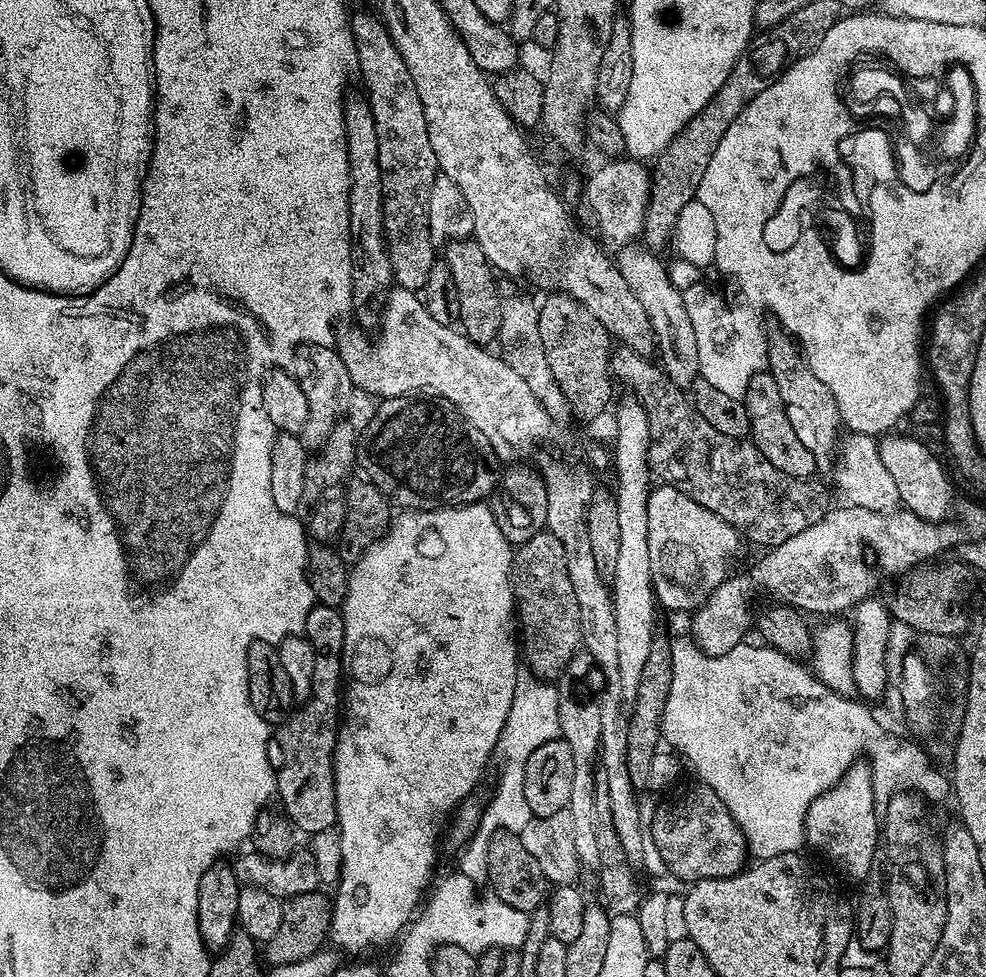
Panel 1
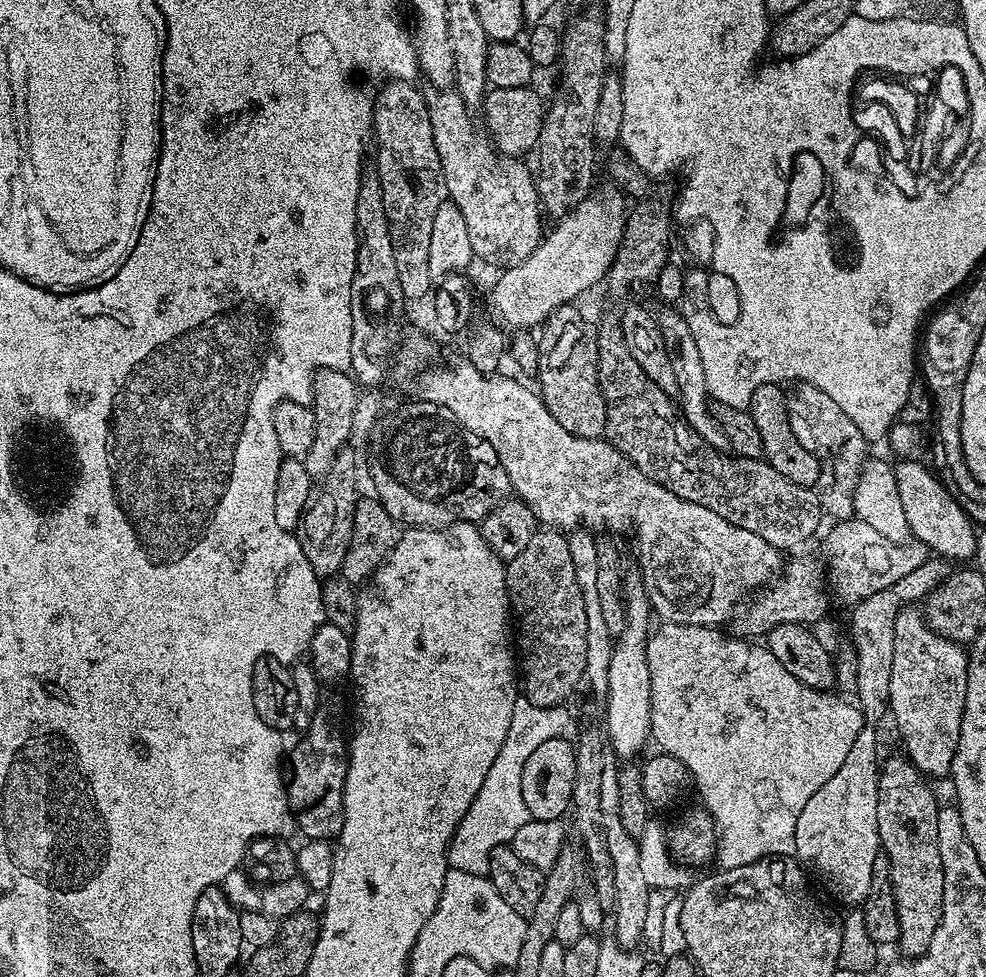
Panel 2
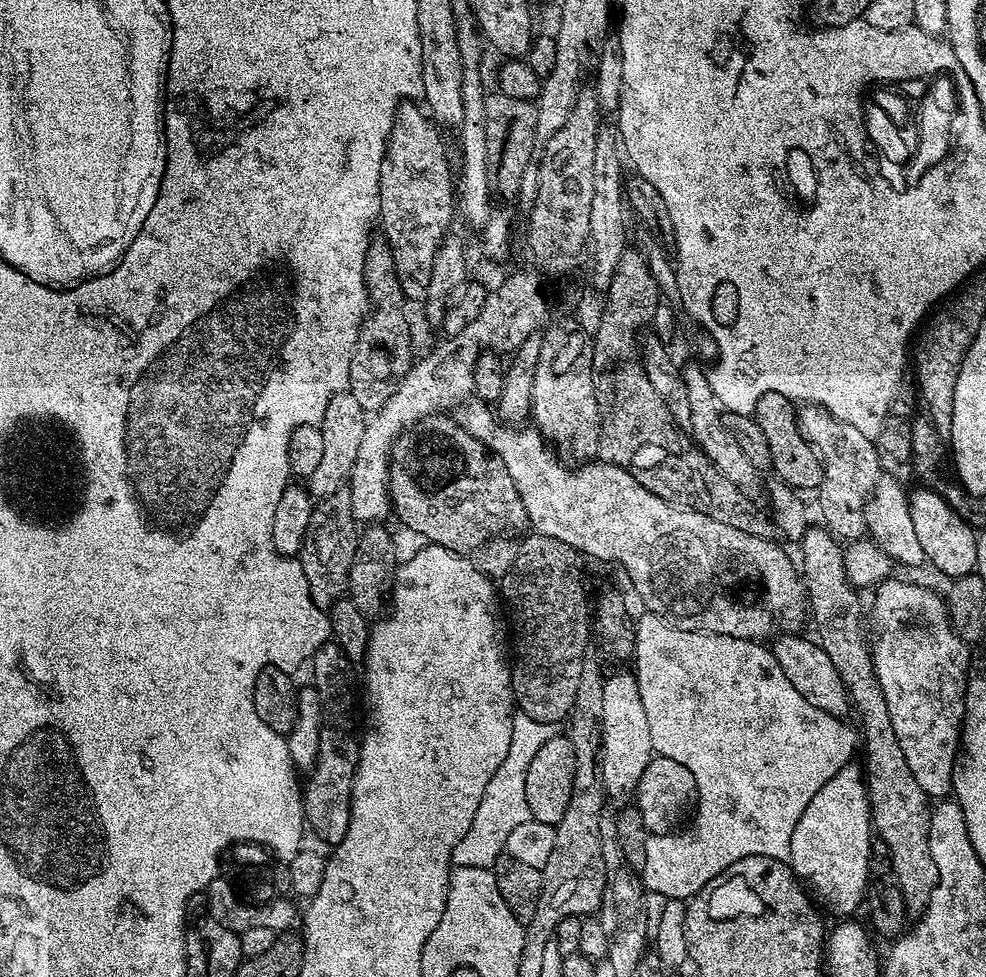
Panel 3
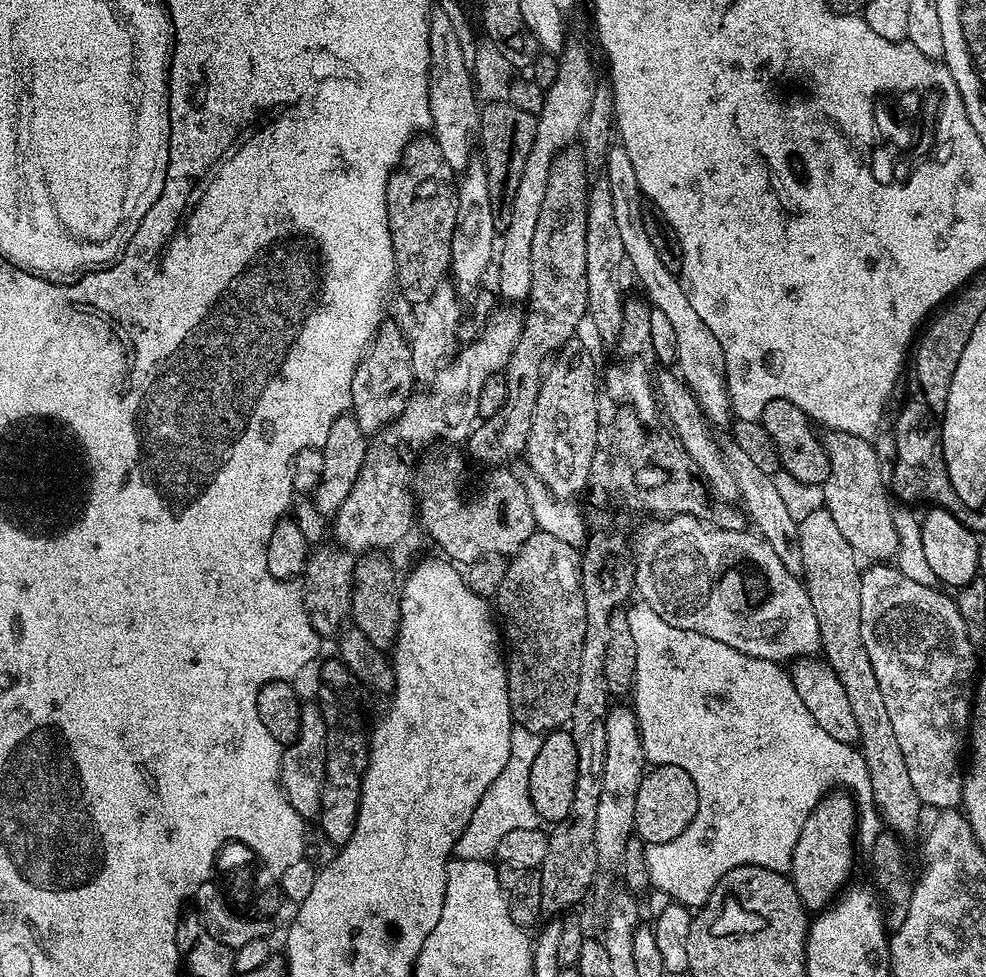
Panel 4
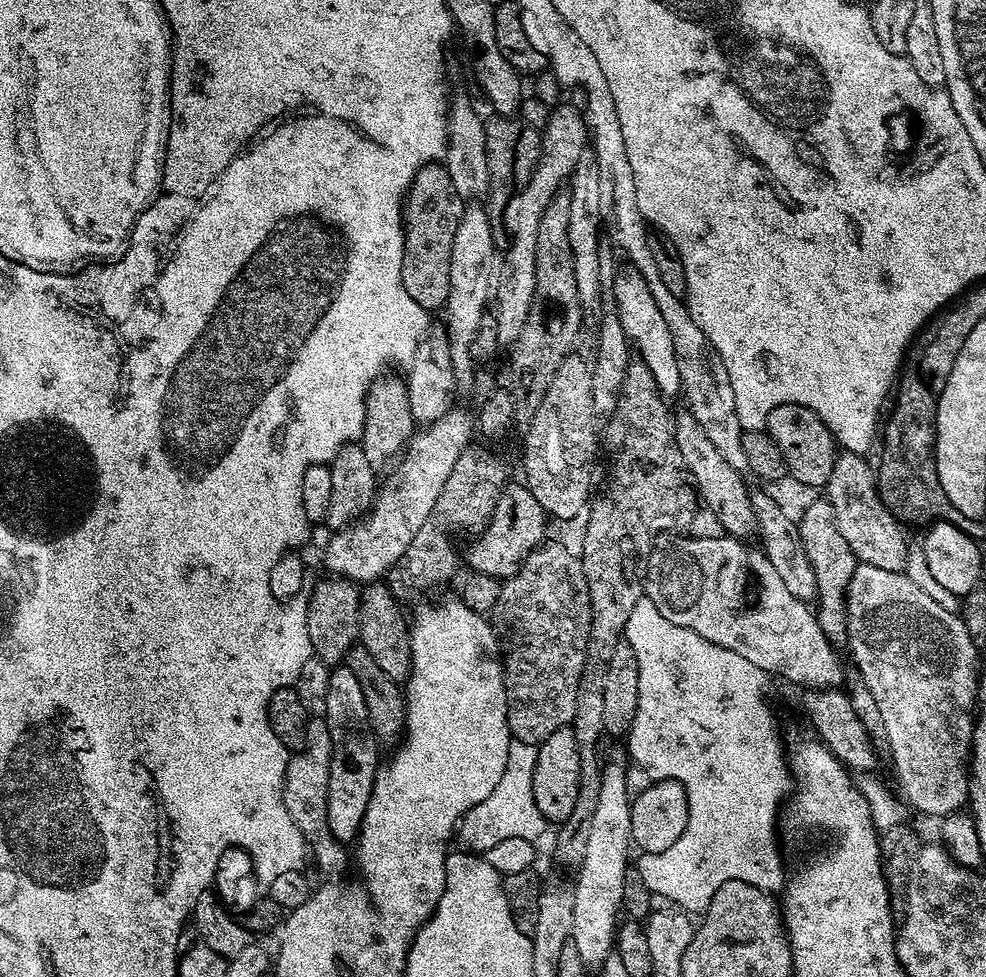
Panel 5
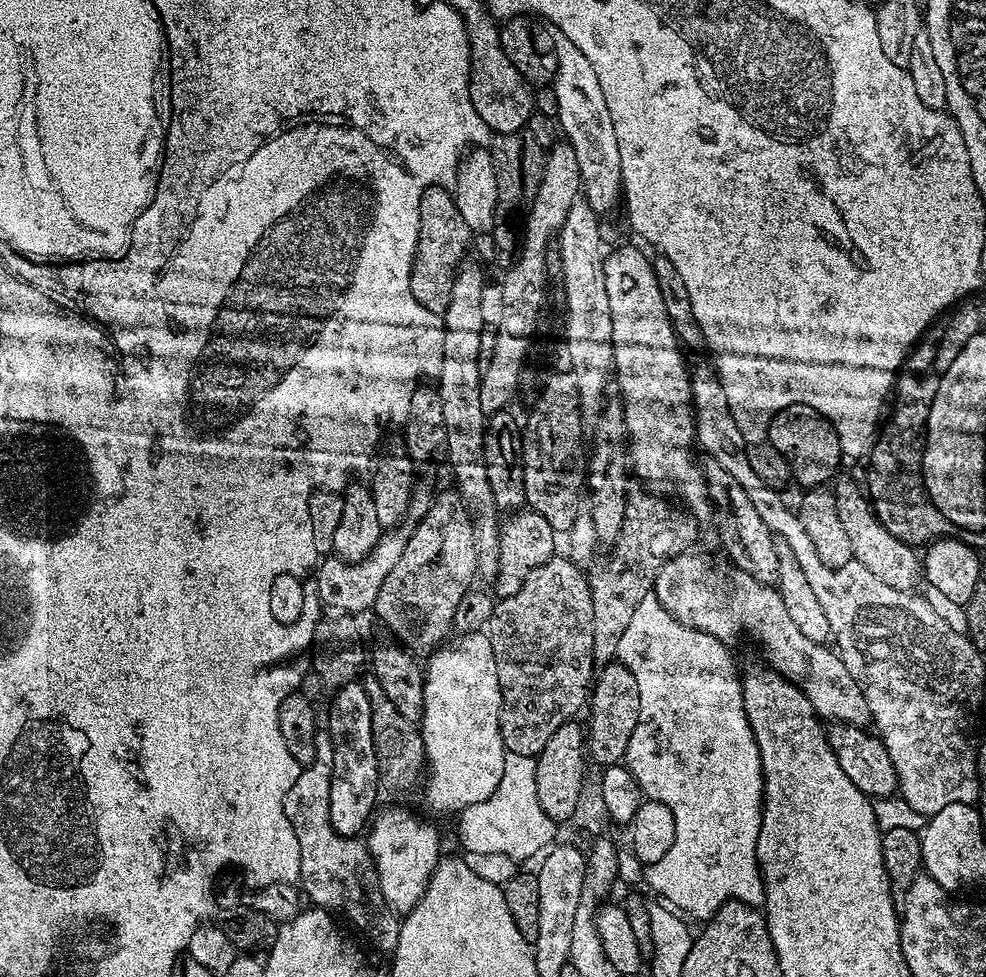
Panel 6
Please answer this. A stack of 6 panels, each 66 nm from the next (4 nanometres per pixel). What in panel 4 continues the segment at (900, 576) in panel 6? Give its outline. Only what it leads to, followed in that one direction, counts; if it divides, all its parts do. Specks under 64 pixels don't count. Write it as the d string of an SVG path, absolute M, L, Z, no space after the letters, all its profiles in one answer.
M828 430L823 433L822 439L830 462L830 474L822 485L822 492L824 492L823 507L827 508L830 518L834 518L834 523L838 525L842 538L846 538L846 542L850 542L850 546L856 551L857 557L863 558L865 561L868 559L868 562L891 561L900 546L898 530L895 529L893 516L894 504L890 499L889 489L886 487L886 472L880 469L879 454L868 445L871 443L867 439L854 434Z

